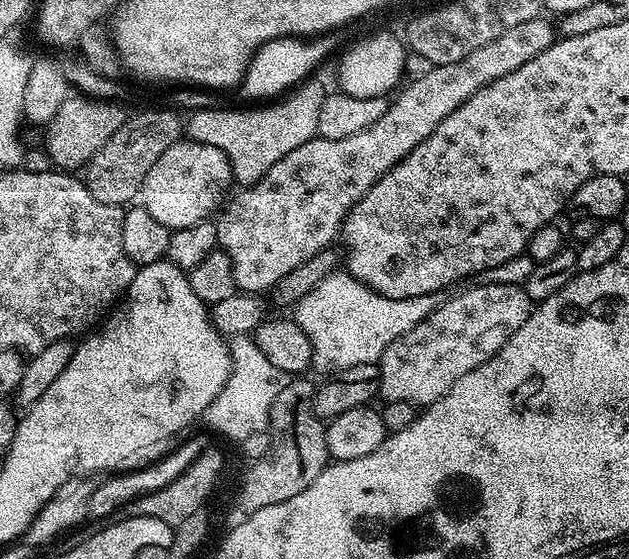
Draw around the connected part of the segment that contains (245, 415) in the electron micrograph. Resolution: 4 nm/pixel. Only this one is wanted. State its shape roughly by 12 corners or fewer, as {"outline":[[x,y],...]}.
{"outline":[[254,337],[230,339],[231,375],[205,422],[262,434],[285,381]]}

